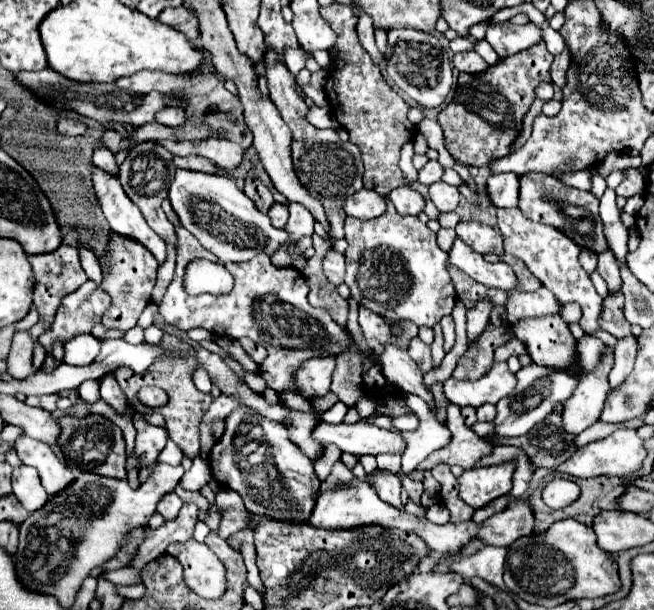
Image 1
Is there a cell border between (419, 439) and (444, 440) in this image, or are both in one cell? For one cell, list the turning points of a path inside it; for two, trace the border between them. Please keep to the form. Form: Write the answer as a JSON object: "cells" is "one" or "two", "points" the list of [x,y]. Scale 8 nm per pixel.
{"cells":"one","points":[[431,440]]}

